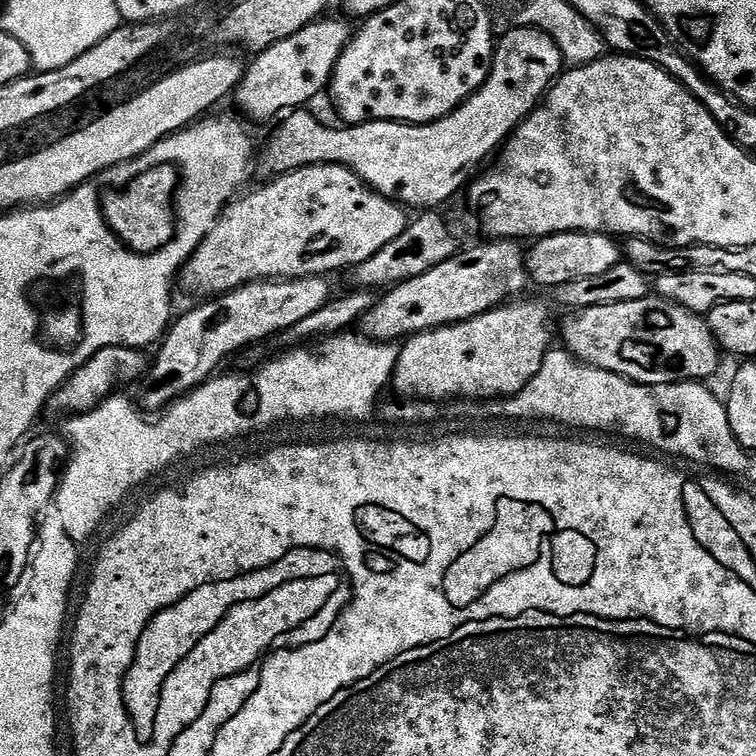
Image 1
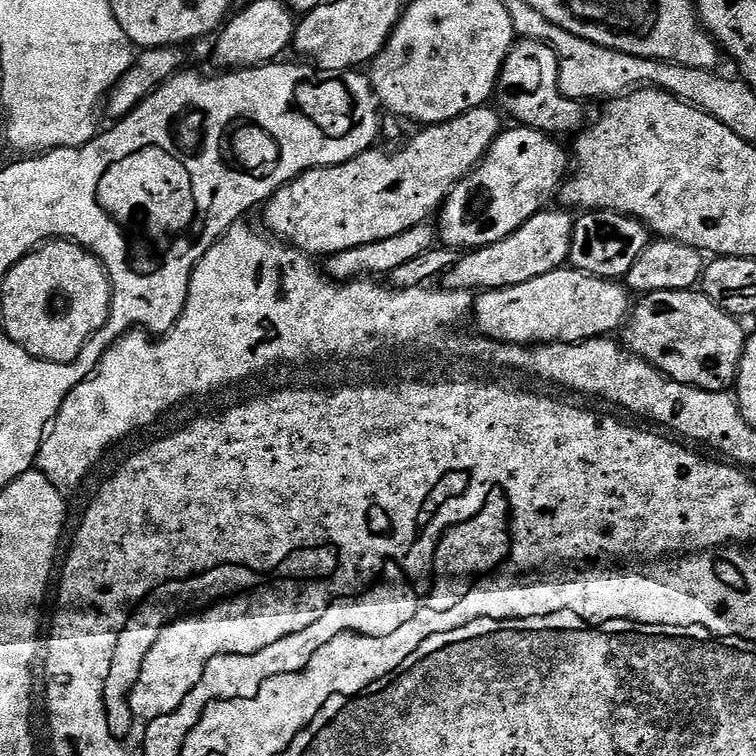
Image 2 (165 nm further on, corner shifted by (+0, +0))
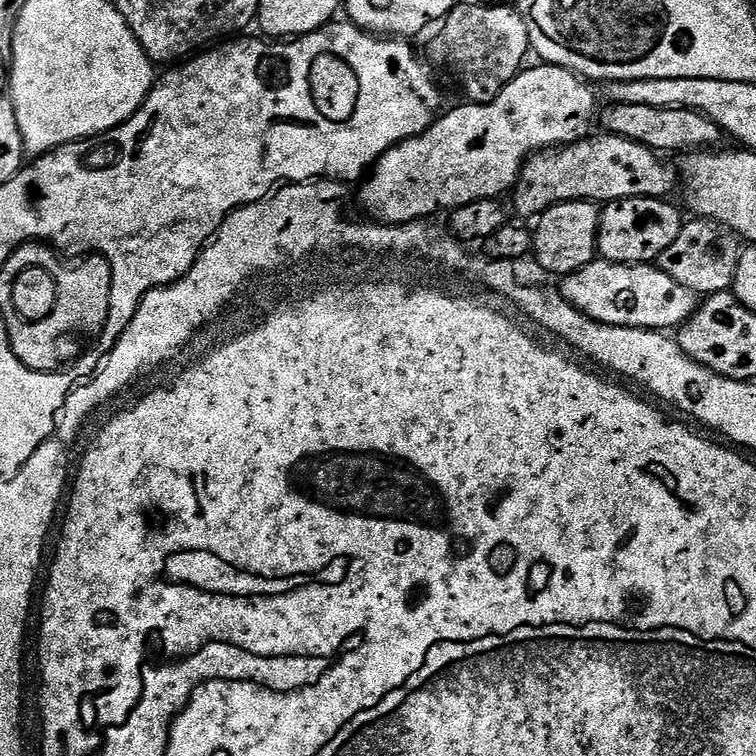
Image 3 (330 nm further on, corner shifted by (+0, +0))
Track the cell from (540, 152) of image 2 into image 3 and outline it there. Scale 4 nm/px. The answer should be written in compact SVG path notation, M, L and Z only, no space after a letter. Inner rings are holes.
M592 134L592 135L589 135L585 139L575 140L575 142L573 142L573 144L565 144L565 145L563 145L561 147L558 147L558 148L545 148L543 152L532 153L532 155L529 156L527 160L525 160L524 166L520 170L520 177L517 178L515 187L512 189L512 191L510 193L510 199L512 199L512 204L513 204L513 205L511 204L511 207L514 209L514 212L515 212L514 207L516 207L516 212L517 212L518 215L520 215L520 216L532 216L531 218L536 218L536 217L539 217L541 212L545 212L547 210L547 208L552 208L556 204L565 204L567 202L567 200L590 200L590 201L593 201L593 202L607 202L607 201L610 201L610 200L625 200L626 198L634 198L635 196L654 196L654 197L657 197L657 198L668 198L668 197L671 197L670 194L671 194L672 191L675 190L675 188L676 188L676 191L677 191L677 188L678 188L678 172L677 172L677 169L675 167L673 167L673 165L672 165L672 168L671 168L670 165L663 164L663 162L660 161L660 160L663 160L663 159L661 159L661 157L658 155L658 153L656 153L656 151L653 150L653 148L648 148L644 144L639 144L638 142L634 142L630 138L622 138L621 136L614 136L614 135L611 135L611 134L599 134L600 136L596 136L596 135L597 134Z

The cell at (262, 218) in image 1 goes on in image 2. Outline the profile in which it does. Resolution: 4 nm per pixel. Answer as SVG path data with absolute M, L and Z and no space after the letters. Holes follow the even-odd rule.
M475 108L458 118L447 120L445 124L421 127L420 133L405 148L400 148L389 156L384 152L369 150L358 154L352 160L347 160L345 164L335 164L329 168L311 168L280 187L263 205L263 227L273 237L291 244L293 248L300 248L316 258L329 258L342 251L366 246L367 243L392 238L425 223L429 219L428 215L432 211L433 215L447 200L452 189L483 160L484 153L500 135L501 113L493 108Z

